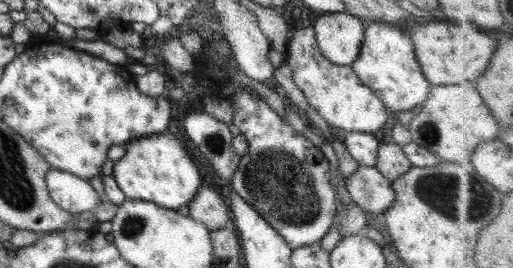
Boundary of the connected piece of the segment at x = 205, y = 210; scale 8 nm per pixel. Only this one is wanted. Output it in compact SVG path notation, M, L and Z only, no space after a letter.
M200 187L188 206L189 216L203 223L210 231L231 225L232 215L227 202L222 203L220 195L208 187Z

